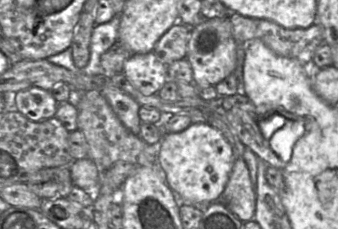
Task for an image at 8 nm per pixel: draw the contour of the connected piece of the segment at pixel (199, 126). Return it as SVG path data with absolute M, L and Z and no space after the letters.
M193 123L179 133L164 133L158 164L166 183L182 204L208 206L222 198L233 169L235 152L219 130L209 123Z

